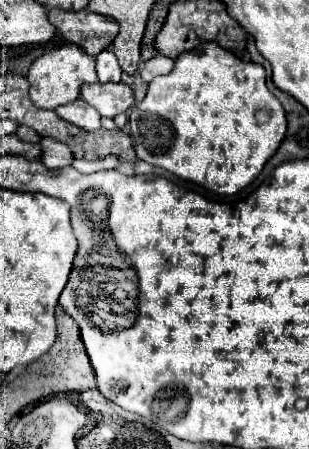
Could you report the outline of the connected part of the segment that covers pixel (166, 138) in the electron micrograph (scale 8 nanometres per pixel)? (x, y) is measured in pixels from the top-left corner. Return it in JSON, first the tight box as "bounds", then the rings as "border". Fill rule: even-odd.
{"bounds":[129,42,287,196],"border":[[[205,42],[189,52],[181,52],[181,56],[175,60],[175,68],[165,74],[165,76],[159,76],[155,78],[151,84],[149,84],[149,90],[147,90],[147,96],[143,102],[139,102],[137,106],[133,106],[131,110],[131,116],[129,116],[129,126],[131,126],[131,138],[133,138],[133,146],[135,146],[135,154],[137,154],[137,160],[143,160],[143,162],[149,162],[153,166],[159,166],[159,168],[165,168],[167,172],[173,172],[175,176],[183,178],[183,180],[189,180],[189,182],[197,182],[201,186],[207,186],[209,190],[217,192],[217,194],[225,194],[225,196],[231,196],[235,194],[237,190],[245,188],[247,184],[251,184],[263,170],[265,162],[277,152],[279,144],[283,142],[285,138],[285,132],[287,132],[287,118],[285,118],[285,110],[281,106],[281,102],[275,98],[275,94],[267,88],[265,84],[265,68],[261,64],[255,64],[255,62],[243,62],[239,60],[233,52],[221,48],[217,42]]]}

